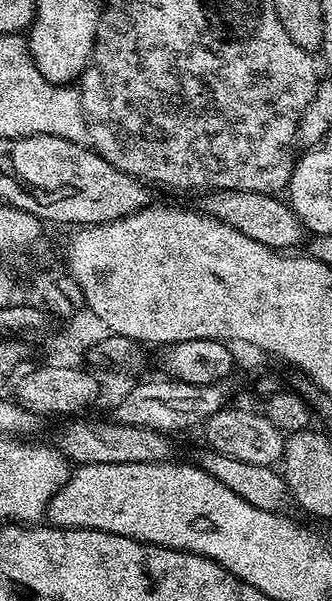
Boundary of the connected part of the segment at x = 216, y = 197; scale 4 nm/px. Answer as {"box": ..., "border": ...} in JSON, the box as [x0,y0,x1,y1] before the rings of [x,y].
{"box":[196,189,308,251],"border":[[[215,189],[203,192],[199,197],[202,198],[196,205],[201,212],[236,227],[236,231],[248,235],[248,239],[256,239],[256,243],[264,243],[264,247],[269,249],[294,251],[302,240],[307,240],[308,230],[302,225],[296,211],[292,211],[292,207],[281,196],[256,191]]]}

